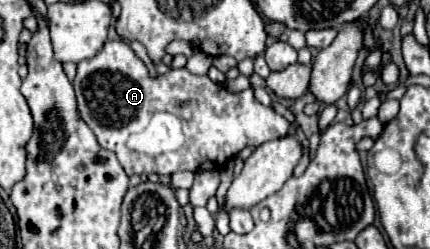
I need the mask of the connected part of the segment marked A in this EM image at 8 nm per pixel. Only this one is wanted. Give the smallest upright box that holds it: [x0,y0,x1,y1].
[73,40,291,176]

